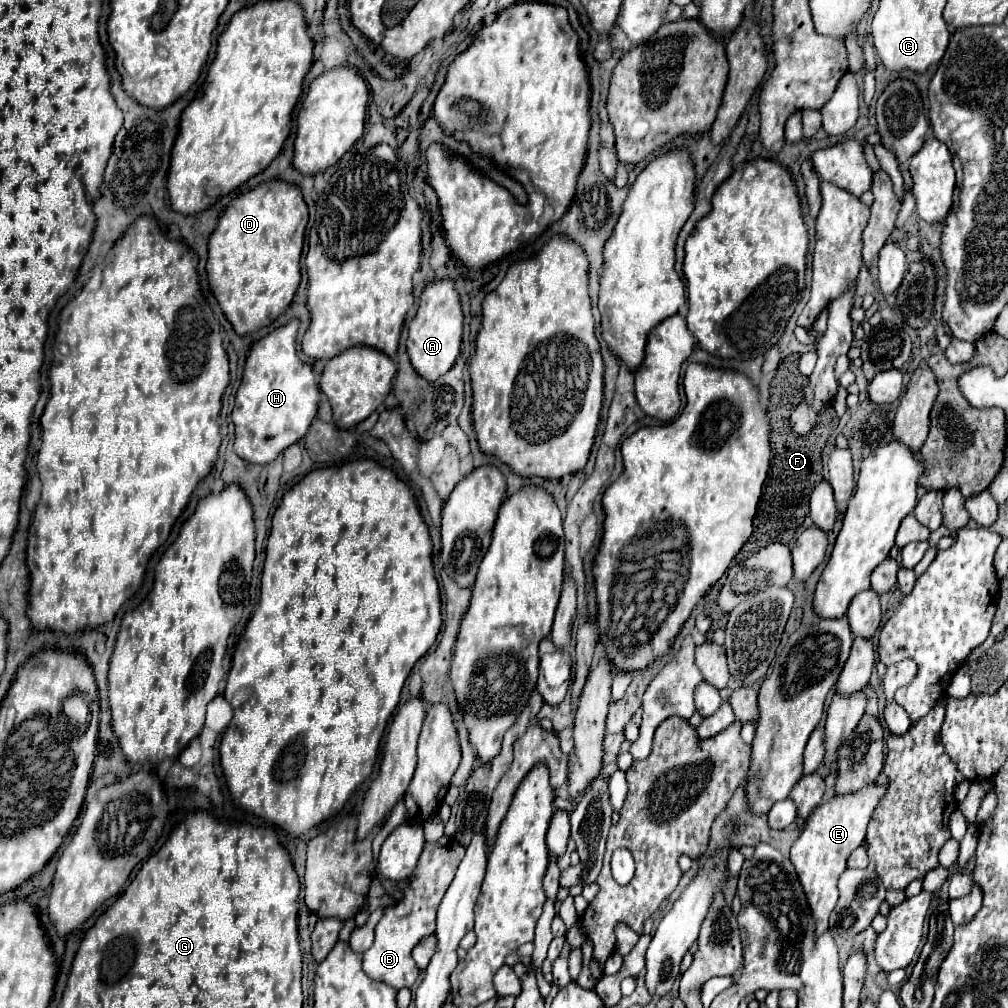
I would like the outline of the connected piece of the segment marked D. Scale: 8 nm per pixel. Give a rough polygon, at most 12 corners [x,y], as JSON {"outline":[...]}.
{"outline":[[269,180],[209,238],[207,276],[239,336],[301,280],[307,206]]}

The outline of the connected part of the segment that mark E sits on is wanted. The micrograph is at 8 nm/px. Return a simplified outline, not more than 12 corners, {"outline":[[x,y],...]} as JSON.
{"outline":[[885,786],[833,796],[791,848],[815,934]]}

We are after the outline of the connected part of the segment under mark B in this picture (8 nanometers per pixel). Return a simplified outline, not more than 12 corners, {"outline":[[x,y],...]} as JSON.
{"outline":[[449,836],[425,844],[399,904],[385,908],[363,970],[397,990],[419,968],[411,950],[463,860]]}

